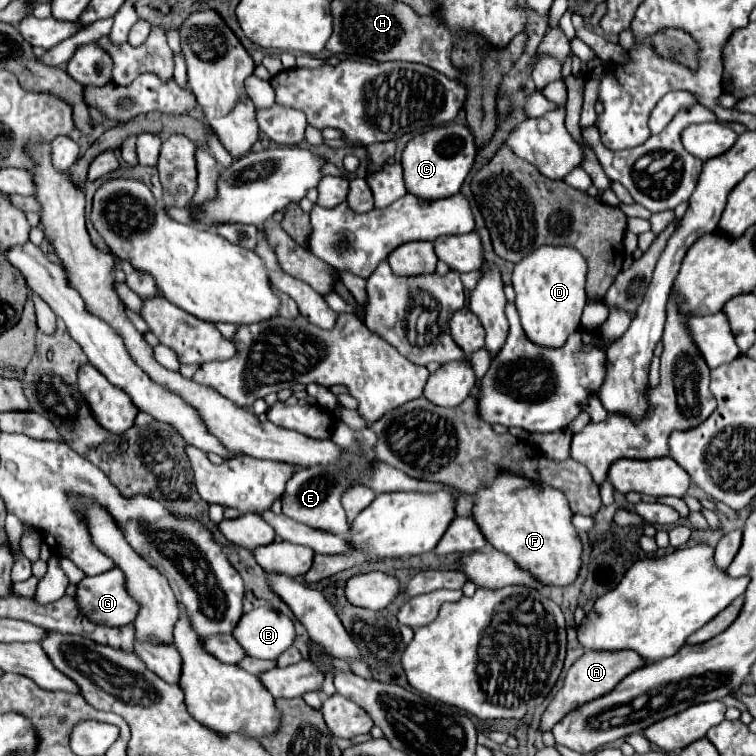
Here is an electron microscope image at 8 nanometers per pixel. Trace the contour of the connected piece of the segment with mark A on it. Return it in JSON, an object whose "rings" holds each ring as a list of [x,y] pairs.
{"rings":[[[585,651],[567,671],[563,687],[557,691],[555,699],[549,703],[549,707],[545,709],[543,717],[541,717],[541,731],[551,731],[553,725],[557,721],[561,721],[571,709],[583,705],[585,701],[597,699],[609,691],[613,691],[613,687],[631,671],[635,671],[637,667],[645,665],[645,661],[633,653],[633,651]]]}

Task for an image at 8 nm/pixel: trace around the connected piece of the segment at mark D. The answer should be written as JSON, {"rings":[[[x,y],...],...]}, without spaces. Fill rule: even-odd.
{"rings":[[[539,247],[537,251],[529,253],[527,259],[521,259],[521,263],[515,265],[513,269],[513,287],[517,293],[515,305],[521,317],[523,331],[533,343],[545,347],[561,347],[567,341],[567,337],[579,329],[581,311],[587,301],[585,275],[587,275],[587,261],[575,247]]]}

